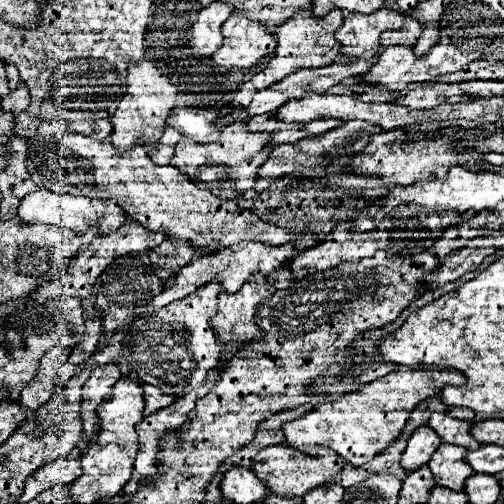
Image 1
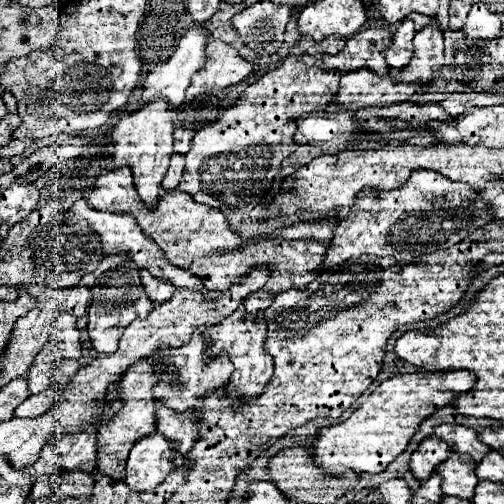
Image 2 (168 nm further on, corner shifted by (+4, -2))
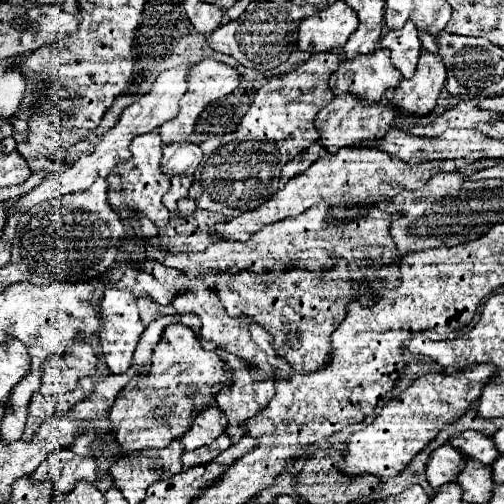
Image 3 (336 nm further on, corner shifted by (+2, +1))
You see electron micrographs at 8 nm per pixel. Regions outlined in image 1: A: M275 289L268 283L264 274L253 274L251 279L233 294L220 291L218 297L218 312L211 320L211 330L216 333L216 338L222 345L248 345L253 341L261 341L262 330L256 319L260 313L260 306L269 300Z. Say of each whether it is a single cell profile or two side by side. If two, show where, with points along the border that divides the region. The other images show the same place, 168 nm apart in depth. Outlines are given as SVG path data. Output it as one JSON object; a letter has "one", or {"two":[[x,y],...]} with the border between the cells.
{"A":"one"}

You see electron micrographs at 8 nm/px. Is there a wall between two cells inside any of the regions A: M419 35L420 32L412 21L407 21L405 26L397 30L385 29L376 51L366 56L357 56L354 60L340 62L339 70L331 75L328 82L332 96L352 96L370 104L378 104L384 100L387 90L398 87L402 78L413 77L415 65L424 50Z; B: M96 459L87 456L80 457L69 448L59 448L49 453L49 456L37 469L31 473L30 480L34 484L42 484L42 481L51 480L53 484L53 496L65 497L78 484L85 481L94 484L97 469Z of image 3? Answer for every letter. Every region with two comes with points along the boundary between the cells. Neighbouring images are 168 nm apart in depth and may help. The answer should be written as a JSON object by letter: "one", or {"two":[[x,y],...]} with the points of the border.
{"A":{"two":[[378,48],[385,48],[387,50],[390,62],[402,77]]},"B":"one"}

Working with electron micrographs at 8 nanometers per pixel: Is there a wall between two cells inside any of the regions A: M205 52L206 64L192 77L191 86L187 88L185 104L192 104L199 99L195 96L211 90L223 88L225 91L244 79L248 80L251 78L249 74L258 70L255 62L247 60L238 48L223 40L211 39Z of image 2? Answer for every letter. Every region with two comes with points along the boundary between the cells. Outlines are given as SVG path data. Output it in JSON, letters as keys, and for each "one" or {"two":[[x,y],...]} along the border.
{"A":"one"}

